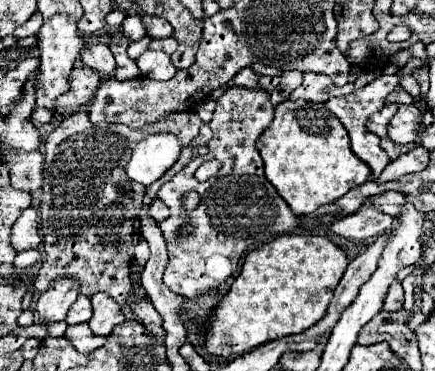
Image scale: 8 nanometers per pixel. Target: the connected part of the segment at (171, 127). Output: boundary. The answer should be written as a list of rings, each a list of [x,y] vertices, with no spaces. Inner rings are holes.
[[[82,109],[66,117],[46,139],[44,161],[44,185],[40,223],[44,237],[46,261],[42,263],[32,287],[46,291],[52,281],[70,277],[74,279],[86,297],[96,291],[104,291],[116,303],[128,303],[138,321],[150,331],[152,339],[164,343],[166,331],[162,317],[152,303],[132,301],[132,285],[128,279],[128,261],[134,257],[134,247],[140,235],[138,213],[142,207],[144,187],[126,177],[126,163],[132,149],[152,131],[174,133],[182,147],[188,147],[198,135],[202,121],[194,111],[172,113],[154,127],[130,129],[126,125],[92,125],[88,113]]]

